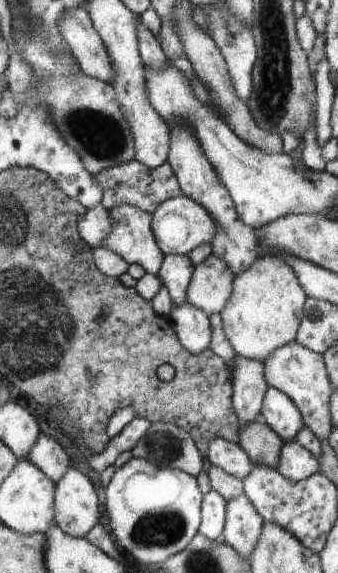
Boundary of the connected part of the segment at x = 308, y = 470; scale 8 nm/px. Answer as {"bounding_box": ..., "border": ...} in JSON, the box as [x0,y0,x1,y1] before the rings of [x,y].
{"bounding_box":[275,440,319,482],"border":[[[289,440],[279,448],[279,462],[275,466],[279,476],[287,482],[301,482],[319,472],[317,460],[296,440]]]}

